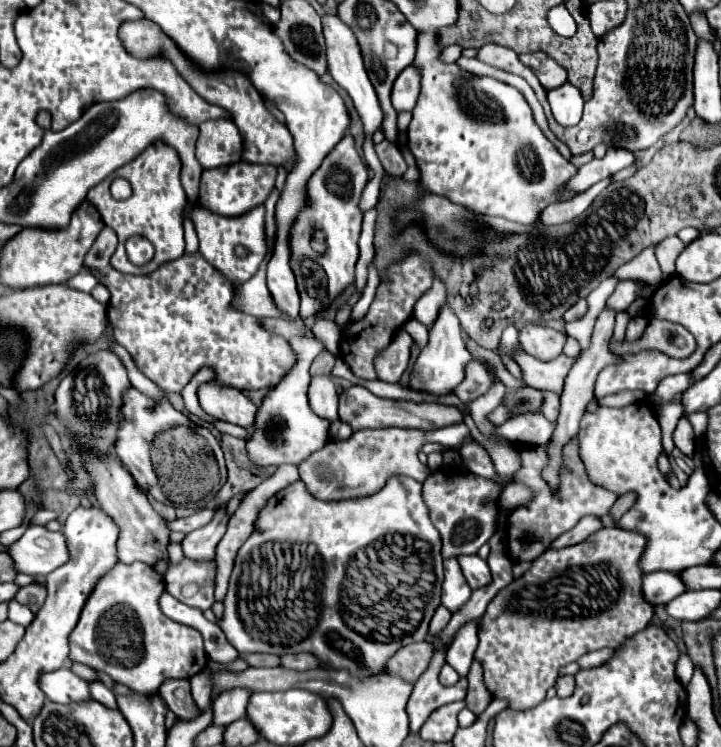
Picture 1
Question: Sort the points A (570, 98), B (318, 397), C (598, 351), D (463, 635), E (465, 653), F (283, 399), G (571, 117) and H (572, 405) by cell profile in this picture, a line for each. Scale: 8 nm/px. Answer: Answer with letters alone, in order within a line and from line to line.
A G
B
C H
D E
F

